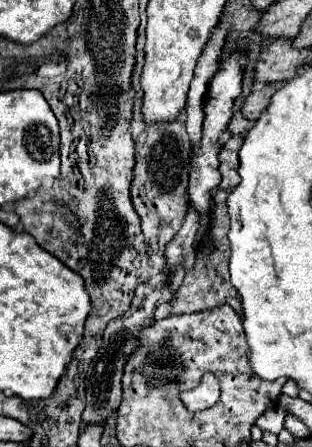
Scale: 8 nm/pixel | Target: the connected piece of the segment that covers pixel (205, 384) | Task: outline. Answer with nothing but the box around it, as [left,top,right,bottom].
[180,375,220,412]

